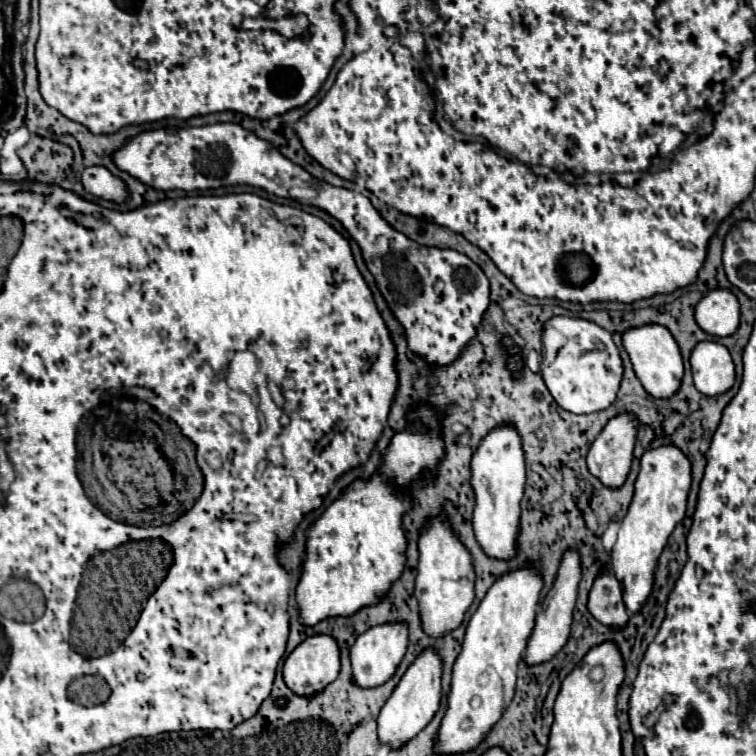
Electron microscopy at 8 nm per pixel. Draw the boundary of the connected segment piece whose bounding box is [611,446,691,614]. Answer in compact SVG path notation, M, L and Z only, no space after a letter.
M675 446L647 450L641 458L641 470L635 482L635 496L627 516L621 520L617 542L611 550L611 570L621 584L623 602L629 612L639 612L651 596L657 560L673 528L683 520L687 492L691 486L691 464Z

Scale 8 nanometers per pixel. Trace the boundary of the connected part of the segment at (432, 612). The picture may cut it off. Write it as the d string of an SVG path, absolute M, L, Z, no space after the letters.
M437 516L419 536L419 566L415 578L415 596L419 600L421 628L427 636L441 638L459 628L465 612L475 600L475 572L467 548L455 540L455 532L447 524L447 516Z

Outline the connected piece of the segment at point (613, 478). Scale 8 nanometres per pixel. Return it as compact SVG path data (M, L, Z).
M621 414L611 418L597 440L591 444L587 456L589 472L607 488L621 488L625 484L633 460L635 434L635 418L631 414Z

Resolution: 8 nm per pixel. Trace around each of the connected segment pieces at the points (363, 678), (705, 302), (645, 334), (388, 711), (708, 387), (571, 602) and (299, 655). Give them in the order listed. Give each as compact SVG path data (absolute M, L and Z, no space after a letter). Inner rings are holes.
M381 624L363 632L351 648L353 680L361 688L375 688L385 684L397 670L399 662L407 652L407 624Z
M711 290L695 308L695 320L707 334L725 338L739 328L739 302L729 290Z
M657 324L631 328L623 336L623 346L625 346L625 350L631 358L633 370L637 374L639 382L643 384L643 388L647 390L647 394L651 394L653 398L667 400L681 388L683 358L681 358L681 352L677 348L677 342L673 340L673 336L667 328L657 326Z
M427 650L417 658L405 676L401 678L399 686L393 690L387 704L381 708L381 714L377 718L377 736L379 742L391 750L401 750L405 742L415 738L435 716L439 710L441 700L441 656Z
M699 342L691 352L693 380L701 394L725 394L735 382L735 366L729 350L719 342Z
M567 552L567 556L563 556L563 564L559 568L559 576L557 576L551 592L547 594L547 598L543 600L543 604L537 610L535 626L533 626L533 632L527 640L527 648L523 654L523 662L527 666L537 666L537 664L551 660L565 646L565 642L569 638L569 626L573 620L573 606L575 606L575 598L577 598L579 576L581 576L579 556L575 556L575 552Z
M311 636L285 660L283 680L297 696L313 696L339 676L339 648L331 636Z

